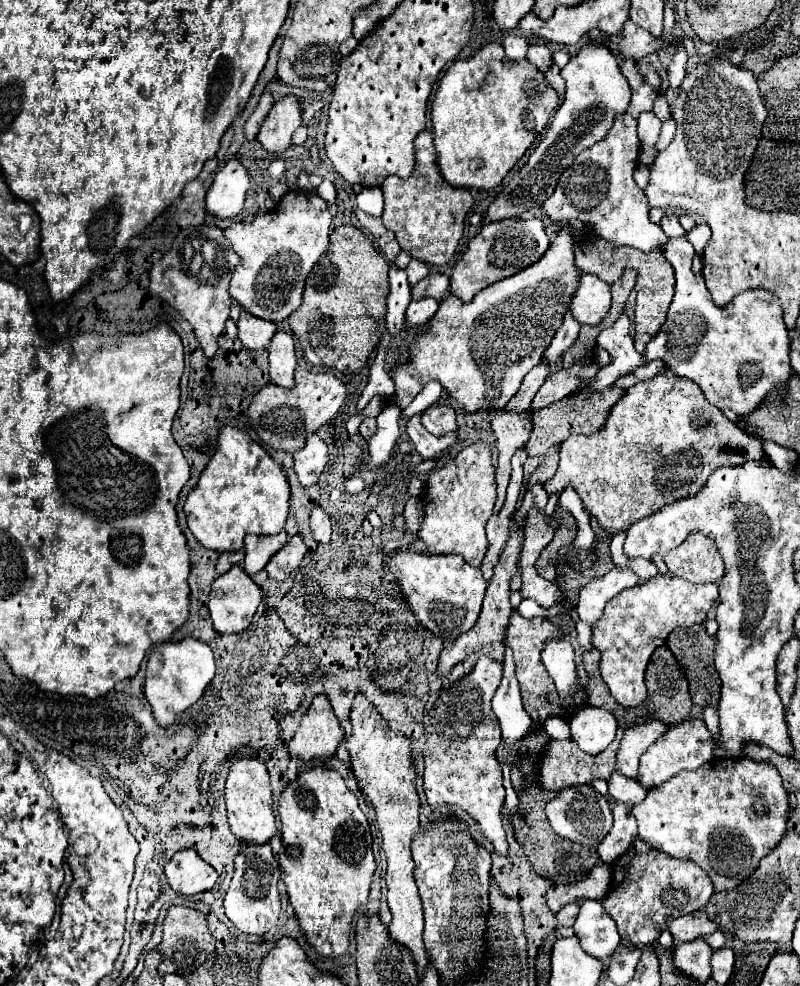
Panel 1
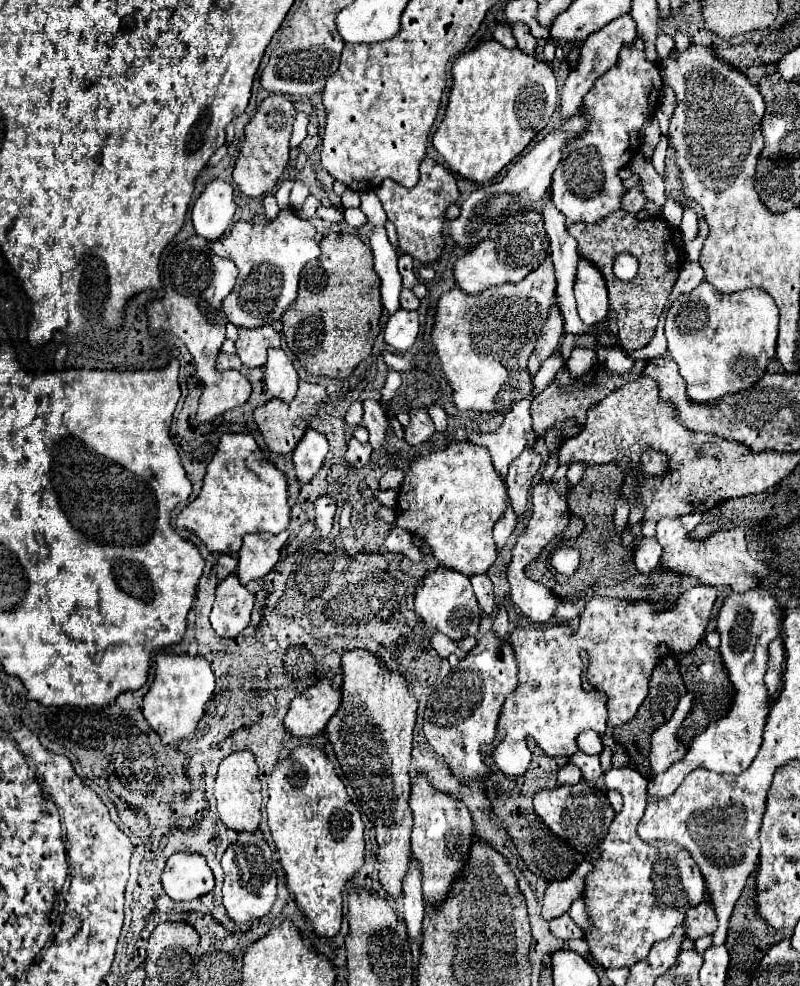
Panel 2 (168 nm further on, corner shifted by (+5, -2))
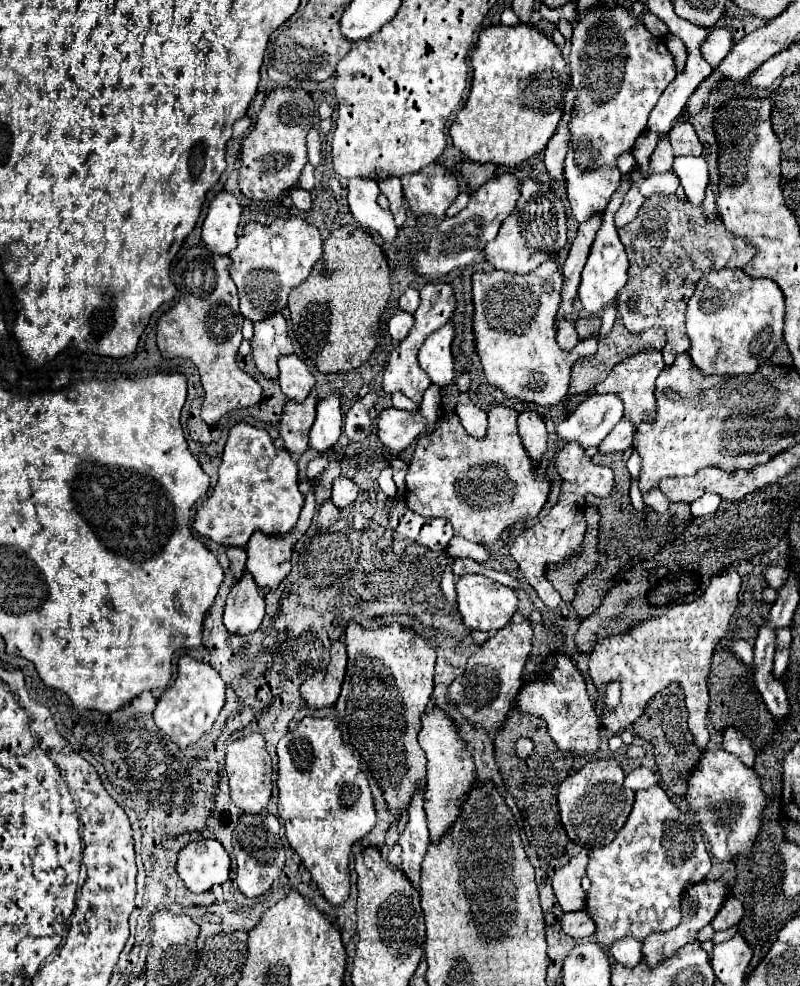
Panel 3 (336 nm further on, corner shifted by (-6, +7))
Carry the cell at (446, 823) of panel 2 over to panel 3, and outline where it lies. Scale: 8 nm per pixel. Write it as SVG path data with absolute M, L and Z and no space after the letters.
M430 708L430 712L422 716L422 730L418 734L418 744L422 746L428 760L424 810L428 816L430 840L436 842L446 832L450 832L450 826L462 812L462 804L474 784L474 762L470 756L470 748L456 736L456 726L436 708Z

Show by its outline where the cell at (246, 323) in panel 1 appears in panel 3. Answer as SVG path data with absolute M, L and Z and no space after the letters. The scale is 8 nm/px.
M282 312L254 324L252 358L264 376L276 378L278 376L278 366L276 366L278 356L290 354L290 352L292 352L292 342L288 338L286 318L282 316Z

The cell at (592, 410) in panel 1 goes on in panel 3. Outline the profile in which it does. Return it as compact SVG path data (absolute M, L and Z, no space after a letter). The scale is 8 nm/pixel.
M618 318L618 320L614 322L614 328L610 330L610 334L608 334L604 340L598 340L598 352L596 352L596 356L590 358L590 360L588 360L588 358L586 358L586 360L578 360L578 362L572 366L570 388L568 388L570 394L566 396L566 402L570 402L574 396L592 392L598 382L606 380L606 376L610 374L610 370L612 370L618 362L622 362L622 360L626 360L626 358L630 358L630 356L634 356L634 354L638 354L638 352L642 352L642 350L646 350L646 348L662 350L662 348L664 348L664 342L666 342L666 338L662 336L662 332L658 332L658 330L654 330L654 328L652 328L652 330L646 330L646 332L640 332L640 334L630 334L630 332L626 332L626 326L624 326L622 320Z

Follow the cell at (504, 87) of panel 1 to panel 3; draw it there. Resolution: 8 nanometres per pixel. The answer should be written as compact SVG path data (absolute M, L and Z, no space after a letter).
M496 24L482 30L476 48L470 54L470 62L472 62L470 96L450 126L454 146L472 162L480 164L492 162L496 166L508 166L508 168L514 168L526 158L542 152L564 114L568 76L560 48L544 34L540 34L534 26L518 24L510 28L504 24Z

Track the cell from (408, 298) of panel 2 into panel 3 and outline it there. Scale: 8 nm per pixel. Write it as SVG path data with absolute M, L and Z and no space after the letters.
M408 288L402 298L400 298L400 310L406 310L406 312L416 312L416 308L420 306L420 292L416 288Z

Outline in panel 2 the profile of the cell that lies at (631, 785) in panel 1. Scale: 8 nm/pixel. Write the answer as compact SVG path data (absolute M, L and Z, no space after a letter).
M629 767L611 769L605 773L605 783L609 789L619 789L623 795L623 809L613 819L607 837L599 847L599 857L593 861L593 871L587 877L587 889L583 893L583 901L589 913L589 929L587 929L587 945L597 965L603 969L609 967L631 967L637 961L645 959L649 949L671 935L671 931L683 923L685 913L703 901L703 875L695 865L691 853L687 853L681 845L665 843L665 841L643 841L637 835L637 823L643 817L645 801L647 801L647 779Z

